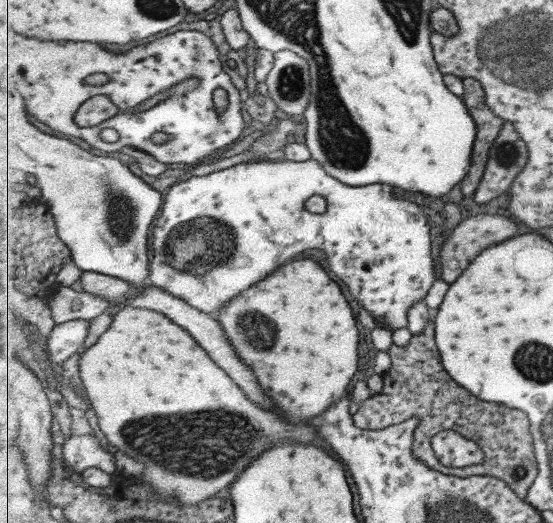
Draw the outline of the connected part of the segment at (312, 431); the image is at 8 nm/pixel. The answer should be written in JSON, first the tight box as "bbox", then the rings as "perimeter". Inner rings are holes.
{"bbox":[78,306,318,506],"perimeter":[[[125,306],[117,311],[114,315],[111,327],[99,339],[97,345],[85,350],[78,362],[78,369],[89,401],[93,403],[93,407],[95,407],[94,411],[97,411],[96,415],[100,429],[107,437],[109,443],[120,450],[123,449],[124,454],[139,459],[139,462],[145,465],[143,474],[133,478],[133,480],[135,482],[149,481],[149,484],[154,487],[154,496],[164,502],[179,502],[186,506],[199,505],[206,499],[213,497],[215,493],[223,491],[227,485],[232,485],[232,483],[248,469],[252,461],[255,461],[260,455],[272,449],[274,445],[278,445],[280,441],[284,441],[284,439],[294,439],[294,441],[300,441],[301,444],[305,444],[309,443],[309,441],[313,441],[318,435],[316,427],[308,423],[307,425],[290,424],[281,416],[277,415],[275,411],[270,412],[265,408],[259,407],[248,398],[248,395],[241,389],[240,384],[237,384],[236,380],[233,379],[227,371],[221,369],[220,364],[217,365],[217,363],[215,363],[215,359],[207,355],[207,351],[189,335],[187,329],[183,329],[181,325],[173,323],[169,317],[165,317],[165,315],[161,315],[161,313],[157,313],[157,311],[153,311],[149,308]]]}

